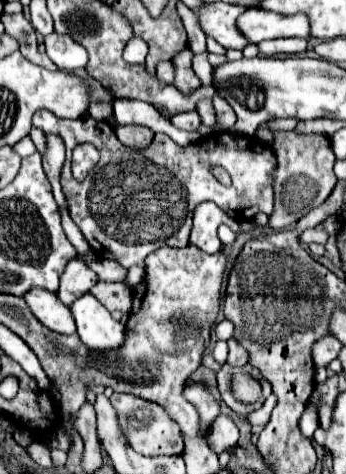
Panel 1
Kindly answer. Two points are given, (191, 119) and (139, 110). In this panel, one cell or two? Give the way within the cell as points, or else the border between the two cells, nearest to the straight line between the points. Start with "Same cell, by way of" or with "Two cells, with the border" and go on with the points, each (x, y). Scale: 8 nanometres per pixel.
Two cells, with the border (170, 118), (171, 123), (173, 123), (173, 125), (175, 125), (177, 129), (182, 129), (186, 132), (197, 131)

